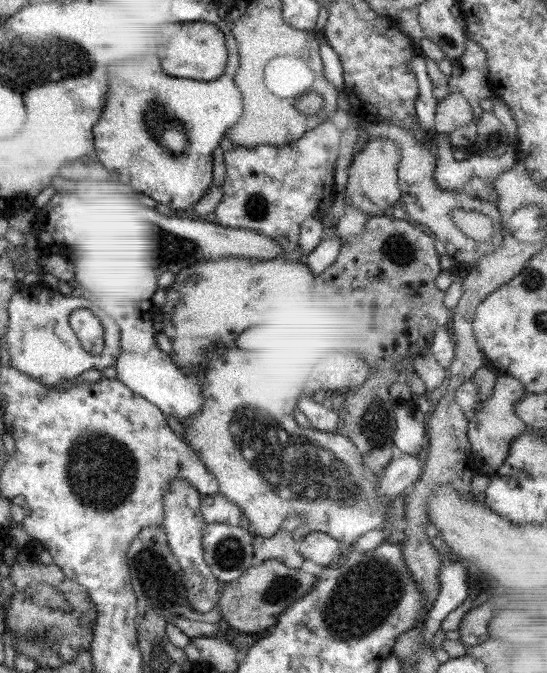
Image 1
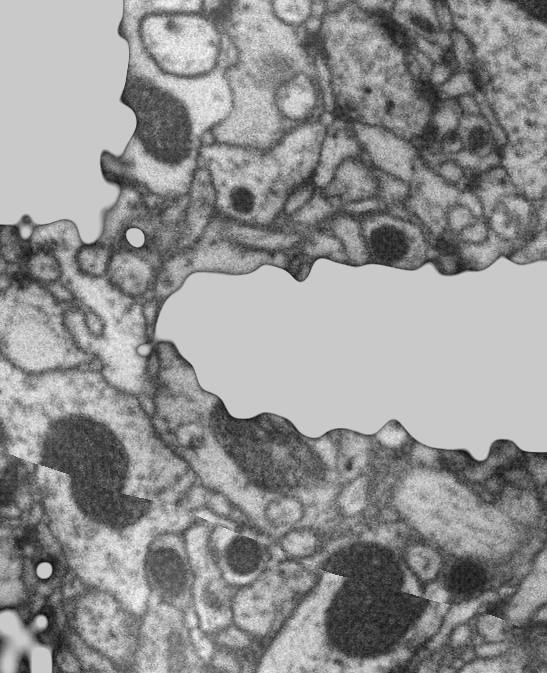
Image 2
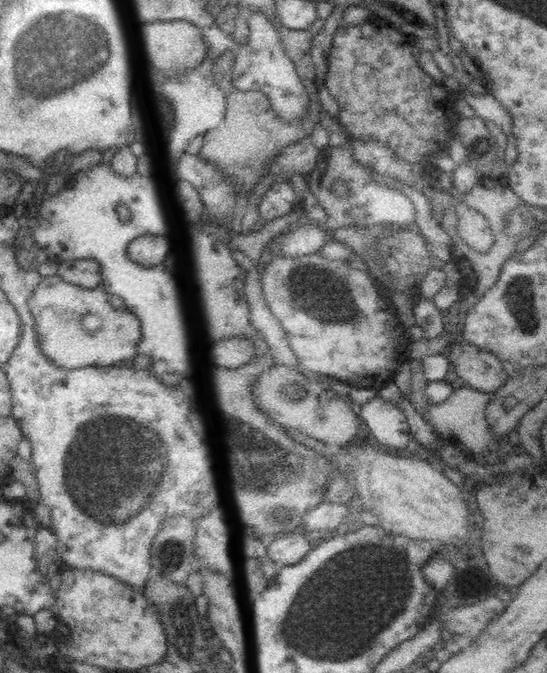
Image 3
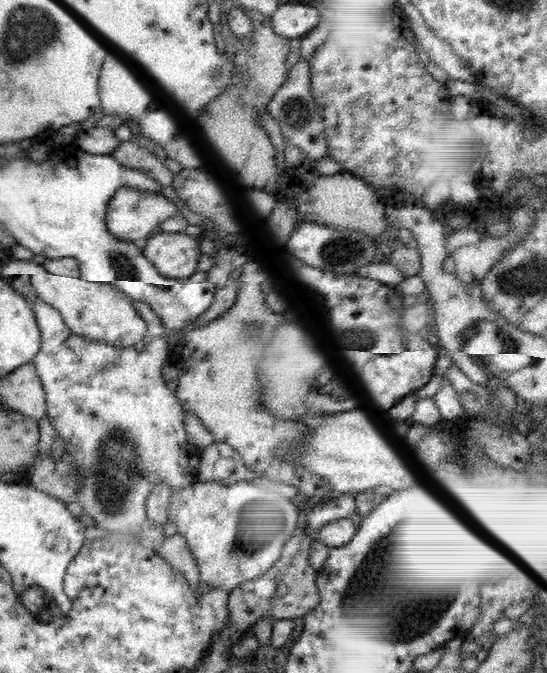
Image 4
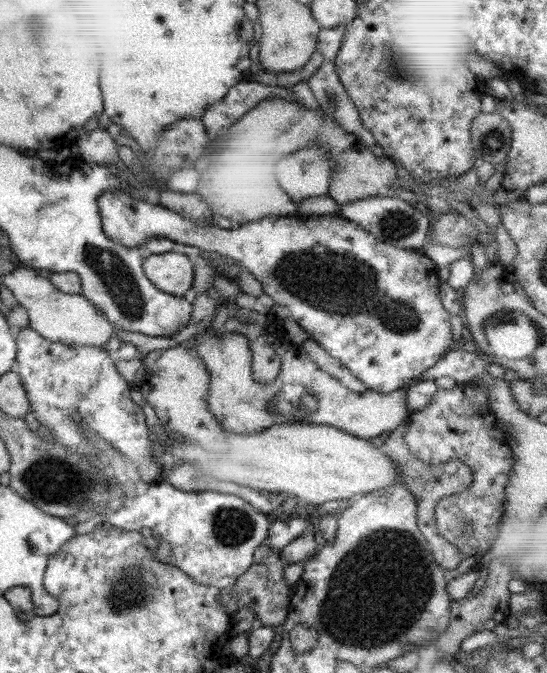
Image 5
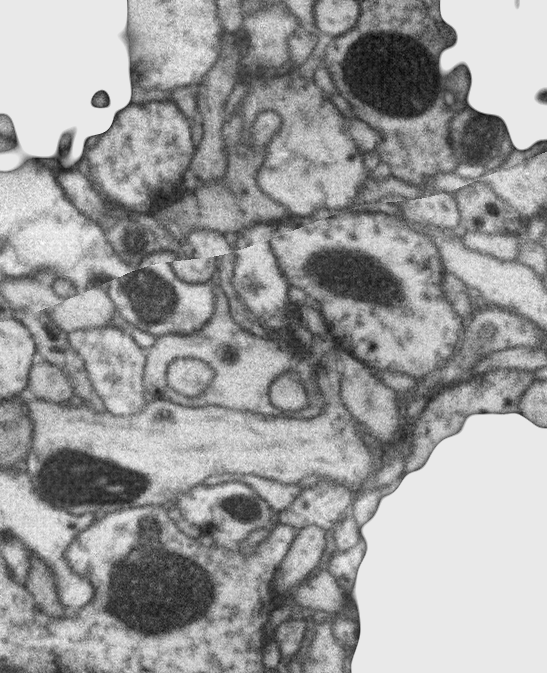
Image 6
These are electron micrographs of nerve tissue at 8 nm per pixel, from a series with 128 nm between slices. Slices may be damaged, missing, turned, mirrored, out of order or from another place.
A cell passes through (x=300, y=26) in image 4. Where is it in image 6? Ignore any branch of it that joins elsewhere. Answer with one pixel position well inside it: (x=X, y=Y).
(x=335, y=13)

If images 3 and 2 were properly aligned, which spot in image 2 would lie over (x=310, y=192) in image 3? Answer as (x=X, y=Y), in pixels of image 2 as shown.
(x=322, y=182)

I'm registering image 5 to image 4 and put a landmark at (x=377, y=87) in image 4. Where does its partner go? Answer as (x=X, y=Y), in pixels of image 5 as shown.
(x=404, y=78)

